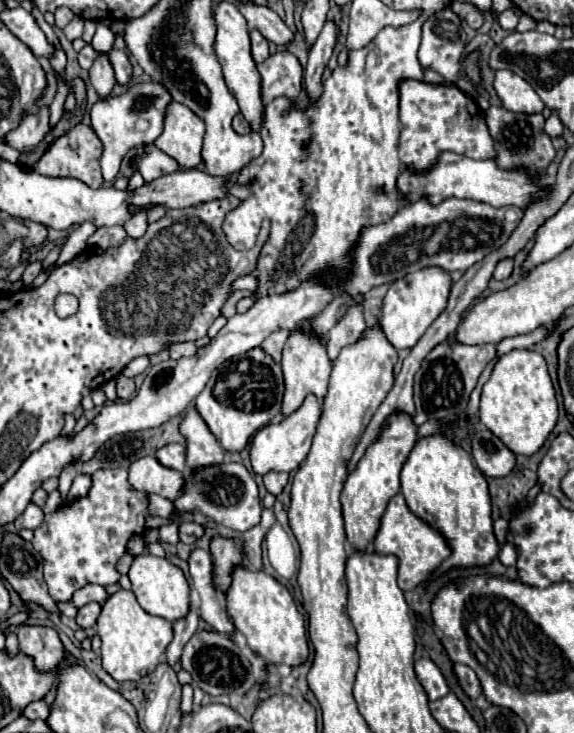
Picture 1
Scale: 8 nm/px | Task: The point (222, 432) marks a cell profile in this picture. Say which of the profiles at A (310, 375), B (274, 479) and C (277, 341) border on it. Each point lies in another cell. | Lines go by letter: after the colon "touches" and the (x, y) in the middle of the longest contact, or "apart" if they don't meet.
A: touches (283, 388)
B: apart
C: touches (269, 354)

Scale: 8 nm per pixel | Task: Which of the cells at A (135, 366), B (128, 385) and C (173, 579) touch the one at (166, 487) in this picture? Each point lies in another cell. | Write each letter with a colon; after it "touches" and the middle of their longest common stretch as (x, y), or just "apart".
A: apart
B: apart
C: apart

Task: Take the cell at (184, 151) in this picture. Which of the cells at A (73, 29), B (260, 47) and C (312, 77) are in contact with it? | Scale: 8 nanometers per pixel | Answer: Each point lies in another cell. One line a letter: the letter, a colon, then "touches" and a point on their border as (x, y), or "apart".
A: apart
B: apart
C: apart

